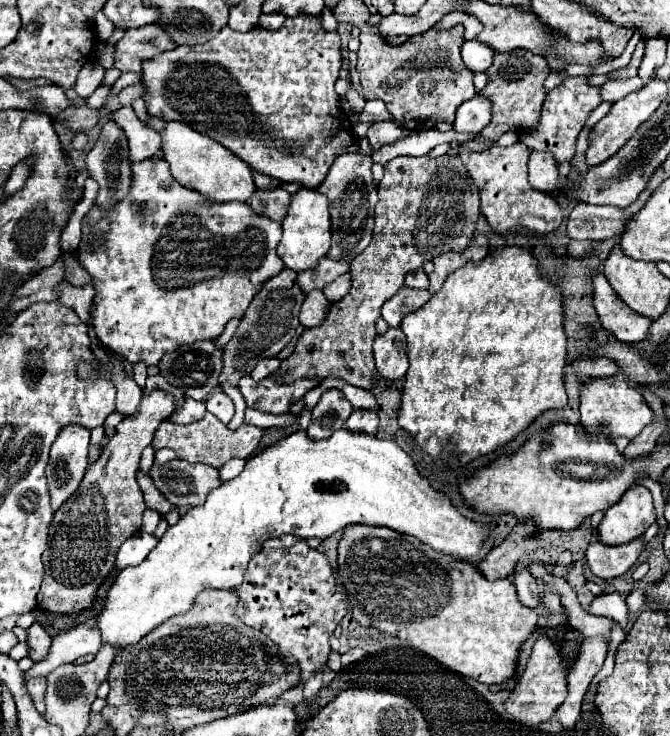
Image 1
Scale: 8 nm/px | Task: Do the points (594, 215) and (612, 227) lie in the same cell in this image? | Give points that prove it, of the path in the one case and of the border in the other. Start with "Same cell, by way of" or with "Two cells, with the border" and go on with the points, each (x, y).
Same cell, by way of (601, 223)

